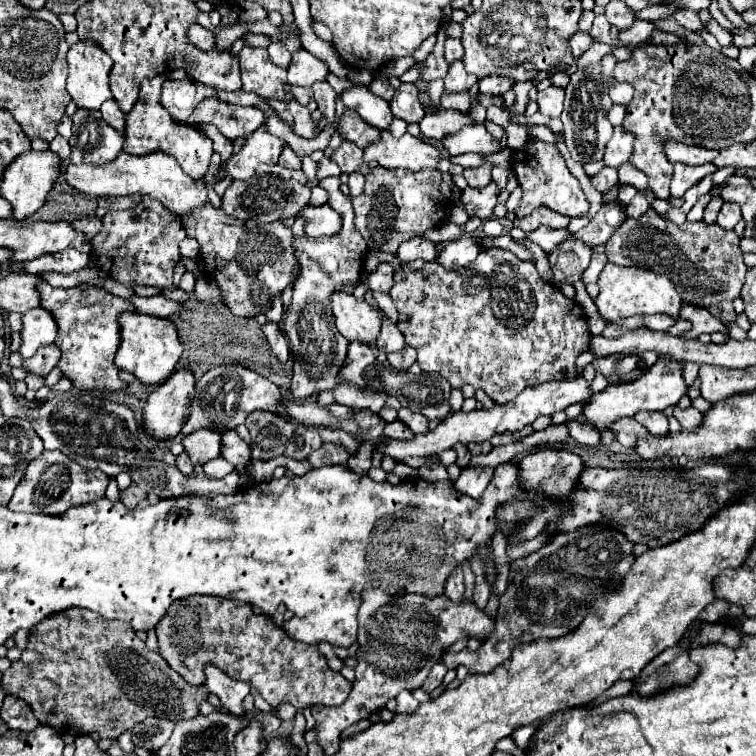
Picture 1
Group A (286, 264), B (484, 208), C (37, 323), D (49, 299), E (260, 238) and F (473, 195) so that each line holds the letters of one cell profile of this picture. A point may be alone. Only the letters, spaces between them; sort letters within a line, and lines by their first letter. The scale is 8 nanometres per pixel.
A E
B F
C
D

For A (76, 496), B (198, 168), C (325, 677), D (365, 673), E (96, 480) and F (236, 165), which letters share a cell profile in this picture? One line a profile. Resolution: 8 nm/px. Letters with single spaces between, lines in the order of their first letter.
A E
B
C
D
F

